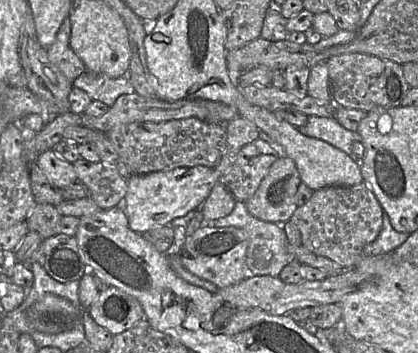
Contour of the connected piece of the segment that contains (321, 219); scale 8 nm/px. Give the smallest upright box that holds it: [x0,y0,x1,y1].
[290,182,383,269]

